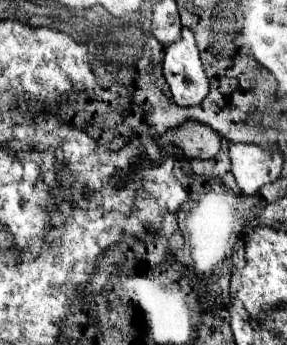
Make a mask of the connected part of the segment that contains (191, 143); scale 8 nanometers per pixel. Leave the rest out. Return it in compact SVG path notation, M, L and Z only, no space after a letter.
M186 121L178 129L166 131L158 139L158 145L176 145L182 149L186 159L212 159L220 151L220 135L216 135L208 125Z

